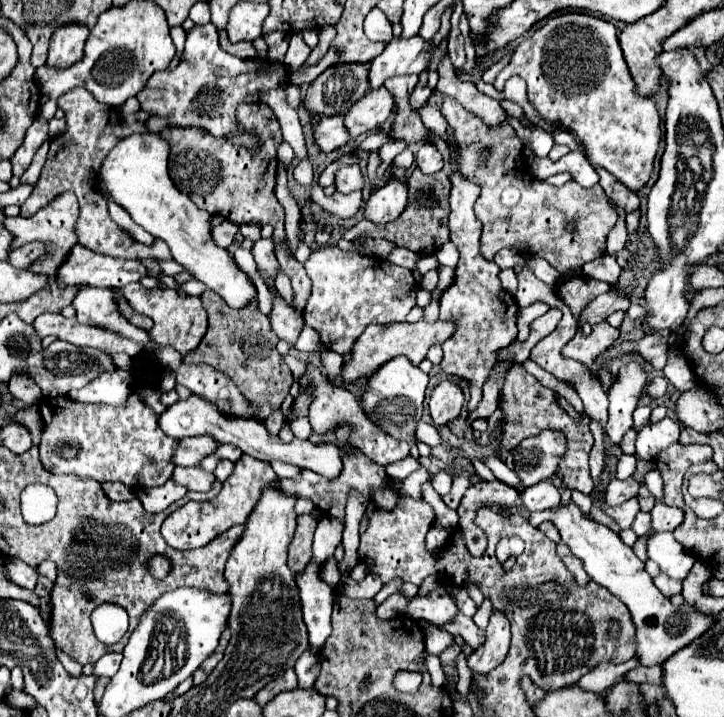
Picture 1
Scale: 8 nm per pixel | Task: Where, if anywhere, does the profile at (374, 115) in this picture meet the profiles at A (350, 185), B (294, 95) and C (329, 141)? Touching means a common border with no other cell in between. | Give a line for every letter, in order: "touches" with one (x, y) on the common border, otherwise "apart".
A: apart
B: apart
C: touches (347, 127)

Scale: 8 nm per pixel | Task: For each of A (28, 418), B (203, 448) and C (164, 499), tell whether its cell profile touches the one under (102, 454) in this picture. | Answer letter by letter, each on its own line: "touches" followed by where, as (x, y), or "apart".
A: touches (40, 415)
B: touches (172, 453)
C: touches (159, 485)

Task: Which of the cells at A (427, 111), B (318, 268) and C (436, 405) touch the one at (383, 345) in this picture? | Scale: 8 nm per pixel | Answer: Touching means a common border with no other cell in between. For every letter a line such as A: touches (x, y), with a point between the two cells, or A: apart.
A: touches (454, 331)
B: touches (376, 324)
C: apart

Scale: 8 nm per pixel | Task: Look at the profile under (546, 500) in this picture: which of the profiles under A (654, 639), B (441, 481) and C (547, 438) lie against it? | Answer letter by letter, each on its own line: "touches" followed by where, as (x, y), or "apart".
A: touches (545, 509)
B: apart
C: touches (536, 483)

